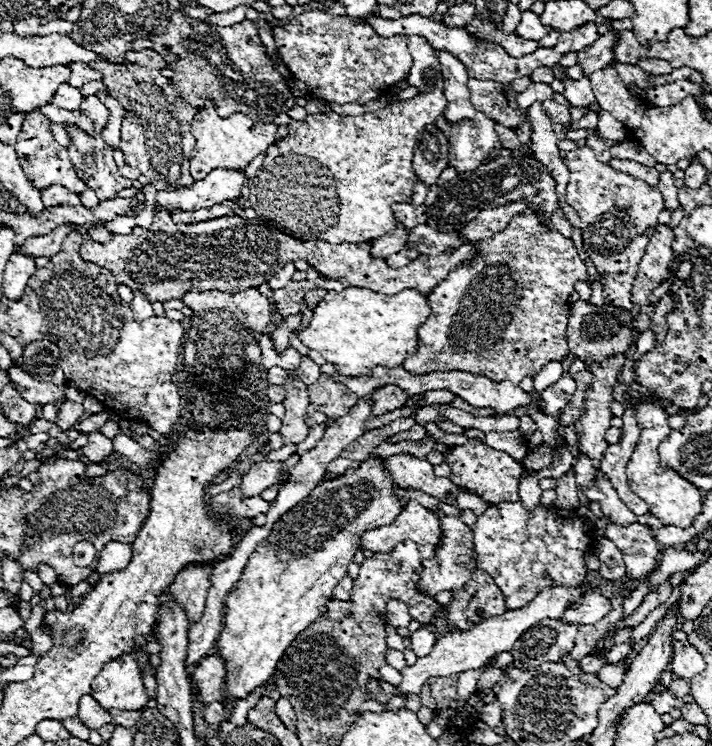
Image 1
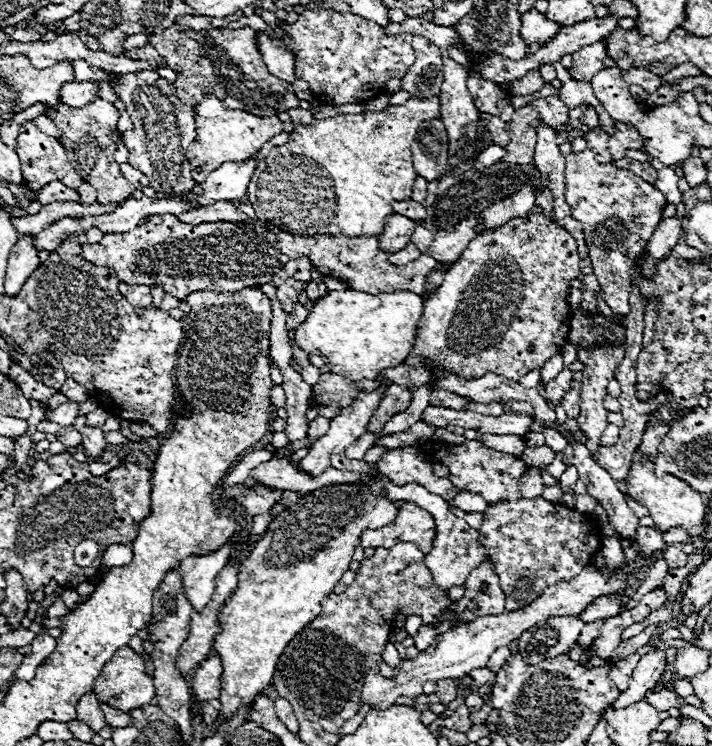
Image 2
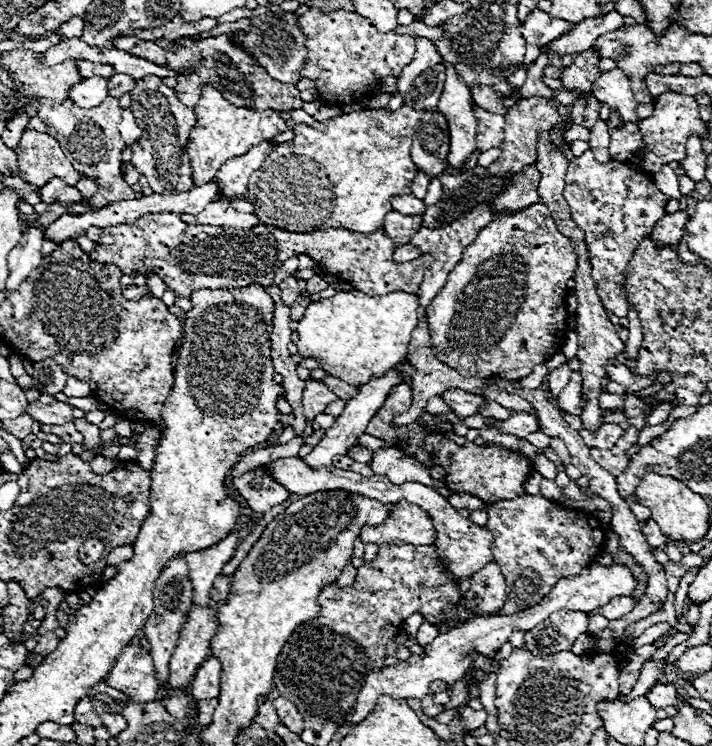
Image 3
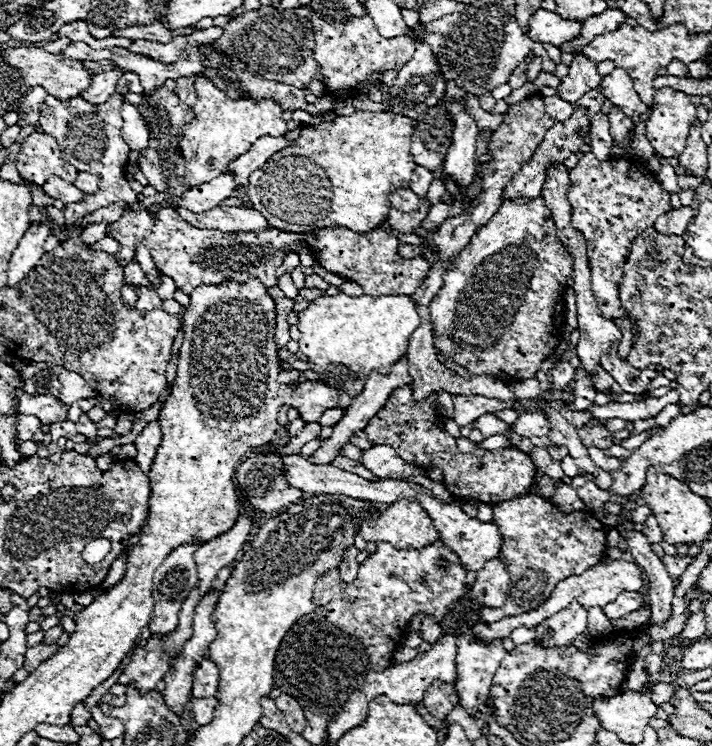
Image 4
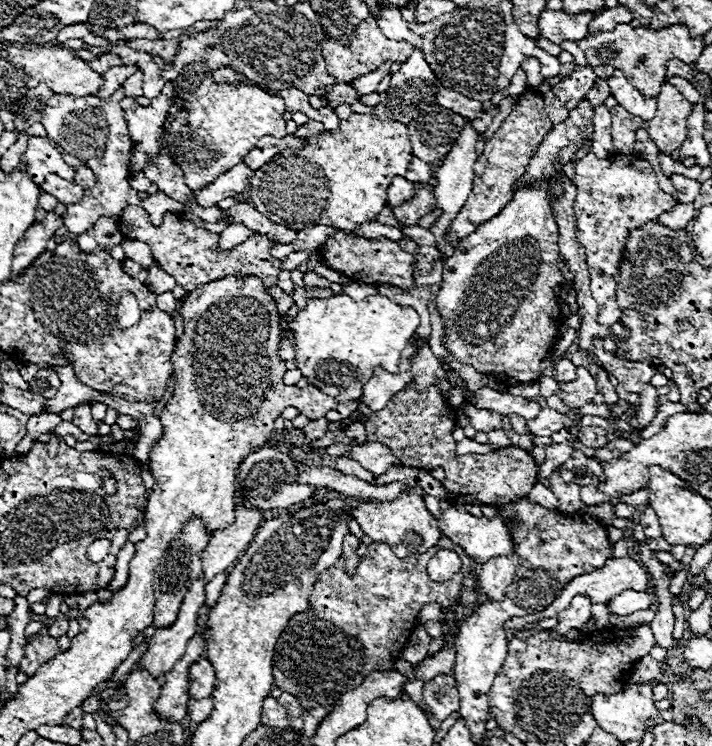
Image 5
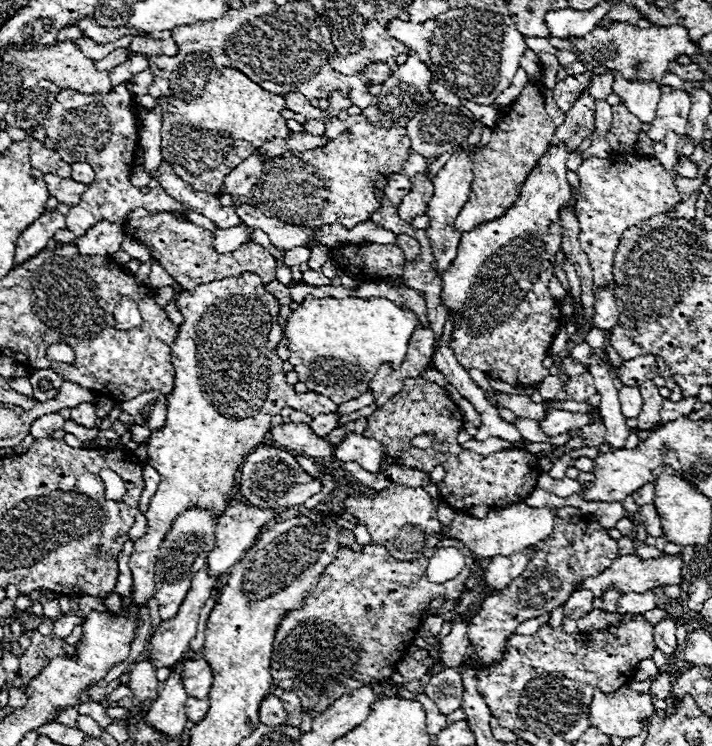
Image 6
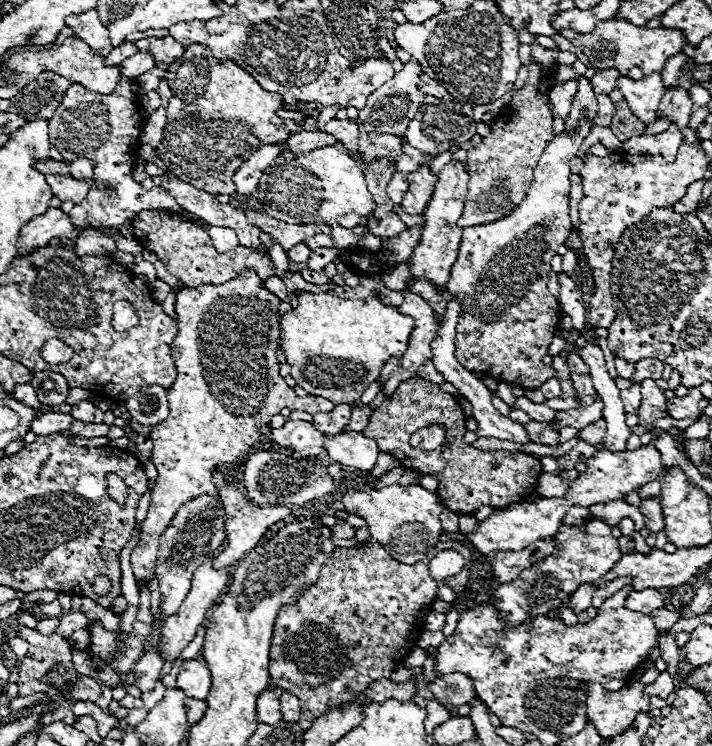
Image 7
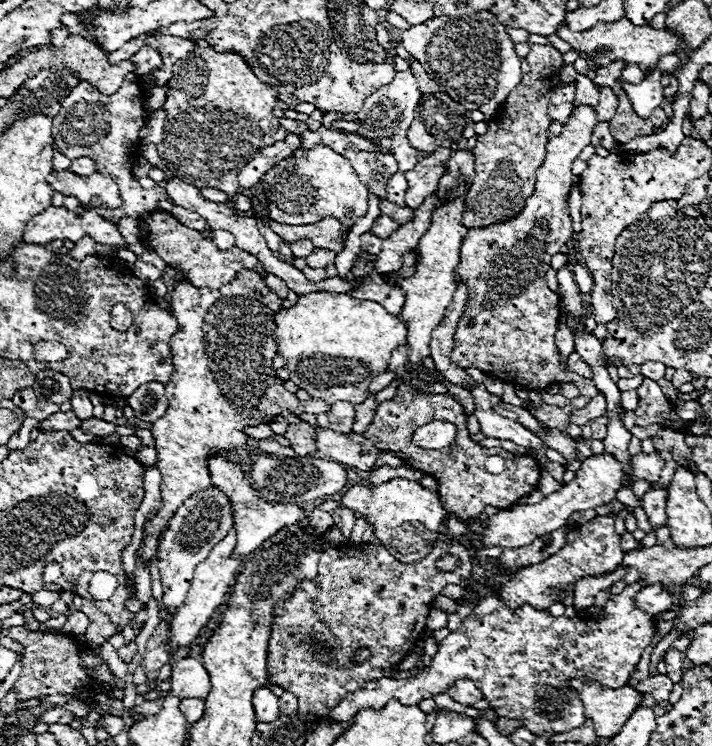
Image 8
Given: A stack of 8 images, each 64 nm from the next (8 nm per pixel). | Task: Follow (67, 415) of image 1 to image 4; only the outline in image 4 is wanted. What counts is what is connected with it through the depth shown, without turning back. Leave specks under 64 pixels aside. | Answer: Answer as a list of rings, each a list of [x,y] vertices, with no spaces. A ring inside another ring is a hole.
[[[18,388],[14,392],[14,402],[18,404],[20,414],[40,416],[40,420],[48,420],[48,424],[66,420],[68,406],[62,406],[54,396],[42,396],[42,394],[30,396],[22,388]]]

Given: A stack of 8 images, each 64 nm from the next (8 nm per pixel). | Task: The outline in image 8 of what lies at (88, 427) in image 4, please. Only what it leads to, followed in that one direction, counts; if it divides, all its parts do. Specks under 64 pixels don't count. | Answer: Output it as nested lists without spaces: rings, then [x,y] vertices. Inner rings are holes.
[[[78,388],[74,390],[72,398],[70,398],[70,404],[72,404],[72,412],[76,412],[76,416],[80,416],[82,420],[88,420],[92,418],[92,402],[90,402],[90,392],[84,390],[84,388]]]

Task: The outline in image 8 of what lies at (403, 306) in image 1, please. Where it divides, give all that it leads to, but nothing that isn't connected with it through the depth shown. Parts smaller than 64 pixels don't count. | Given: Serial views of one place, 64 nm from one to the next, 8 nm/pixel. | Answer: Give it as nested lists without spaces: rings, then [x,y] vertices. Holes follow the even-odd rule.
[[[310,292],[300,294],[298,302],[290,308],[280,308],[274,316],[276,322],[276,346],[284,358],[284,368],[290,372],[290,380],[306,390],[312,398],[334,404],[338,400],[350,404],[362,404],[368,398],[368,384],[374,376],[388,370],[388,360],[396,346],[406,344],[406,324],[400,316],[388,314],[378,302],[358,300],[348,294],[332,292]]]

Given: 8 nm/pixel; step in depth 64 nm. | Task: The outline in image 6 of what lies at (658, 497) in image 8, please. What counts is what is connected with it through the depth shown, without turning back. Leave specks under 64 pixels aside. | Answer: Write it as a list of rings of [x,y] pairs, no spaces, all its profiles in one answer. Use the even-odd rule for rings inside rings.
[[[644,504],[640,506],[640,522],[644,524],[646,532],[654,538],[662,536],[662,524],[660,524],[660,514],[654,504]]]

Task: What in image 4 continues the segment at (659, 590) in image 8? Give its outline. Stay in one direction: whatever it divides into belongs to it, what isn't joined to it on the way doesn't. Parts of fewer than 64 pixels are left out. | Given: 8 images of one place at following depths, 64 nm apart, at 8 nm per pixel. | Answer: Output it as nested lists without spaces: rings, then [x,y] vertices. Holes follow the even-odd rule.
[[[622,592],[612,604],[604,606],[604,612],[608,618],[624,618],[626,614],[642,608],[648,604],[648,598],[642,592]]]

